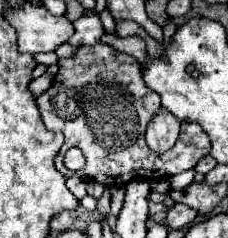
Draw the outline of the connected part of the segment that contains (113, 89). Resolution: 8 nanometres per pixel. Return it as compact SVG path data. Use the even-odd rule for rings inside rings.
M100 42L96 46L80 46L74 58L60 62L68 62L66 80L56 76L52 88L40 94L36 102L46 128L52 132L60 130L66 136L66 142L56 156L58 172L64 176L72 176L62 164L64 152L70 148L80 148L86 158L84 168L76 174L92 178L104 186L124 186L138 178L170 178L182 170L194 168L202 156L210 154L210 140L196 122L188 122L188 126L180 128L178 154L172 154L170 158L156 154L146 146L144 130L148 120L160 108L160 98L144 84L142 68L136 58L116 52L112 46ZM182 132L188 132L188 136Z

